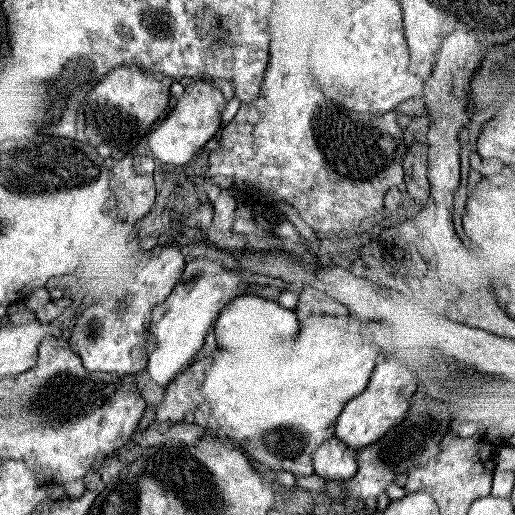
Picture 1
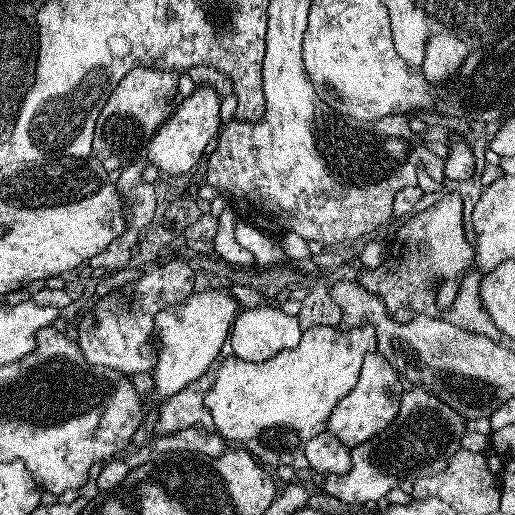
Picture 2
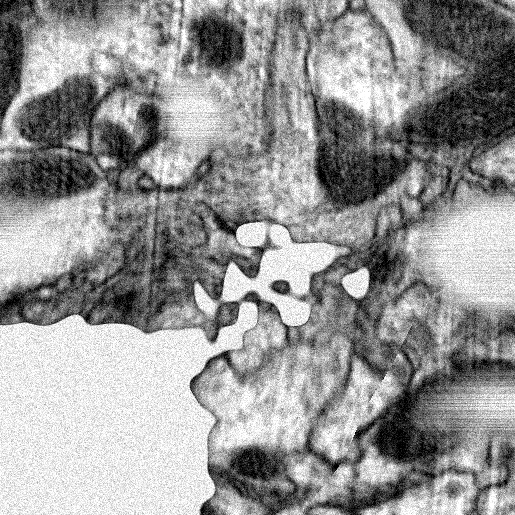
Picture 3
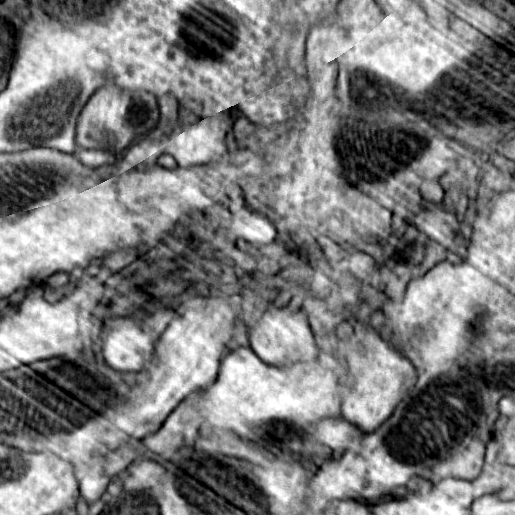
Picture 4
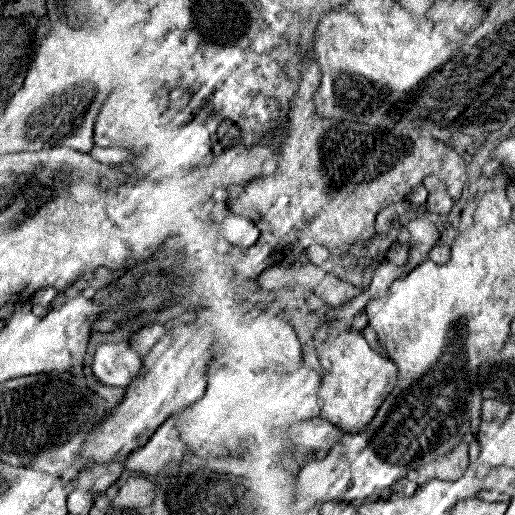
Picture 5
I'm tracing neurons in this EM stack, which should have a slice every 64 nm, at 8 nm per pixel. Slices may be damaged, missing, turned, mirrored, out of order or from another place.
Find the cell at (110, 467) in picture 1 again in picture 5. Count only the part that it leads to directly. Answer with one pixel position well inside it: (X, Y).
(137, 493)

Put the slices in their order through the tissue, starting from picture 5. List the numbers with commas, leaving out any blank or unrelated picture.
5, 4, 3, 2, 1

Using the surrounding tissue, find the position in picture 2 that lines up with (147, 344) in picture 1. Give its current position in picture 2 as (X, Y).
(159, 347)

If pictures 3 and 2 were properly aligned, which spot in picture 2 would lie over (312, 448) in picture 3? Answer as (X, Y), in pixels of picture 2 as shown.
(326, 428)

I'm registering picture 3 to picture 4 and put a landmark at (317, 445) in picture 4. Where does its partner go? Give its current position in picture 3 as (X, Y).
(280, 481)

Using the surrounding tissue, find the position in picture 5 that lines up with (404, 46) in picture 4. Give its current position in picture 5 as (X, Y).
(388, 47)

